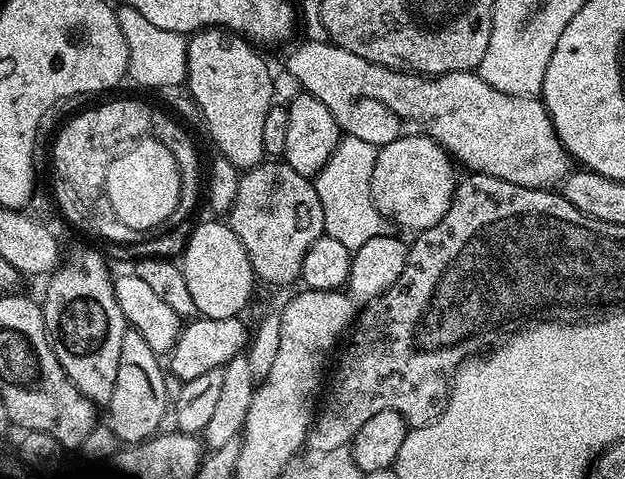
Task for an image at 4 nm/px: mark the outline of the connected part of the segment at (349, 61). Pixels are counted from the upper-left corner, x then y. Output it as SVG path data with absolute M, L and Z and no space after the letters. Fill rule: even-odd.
M322 41L323 43L299 43L287 55L287 71L300 83L302 90L306 94L317 97L317 101L321 101L321 105L325 105L325 109L329 109L329 113L333 113L333 117L337 121L340 132L352 135L354 139L361 141L369 141L372 148L378 149L385 146L389 142L397 141L398 138L409 137L410 135L427 135L433 141L437 142L447 151L448 155L454 157L458 162L463 162L470 172L480 175L492 175L493 177L501 177L501 181L509 181L513 185L521 185L529 189L537 189L545 191L555 189L562 184L563 180L571 174L573 170L573 160L560 143L553 121L547 112L547 106L543 104L542 98L534 95L510 95L509 93L501 93L497 89L493 89L493 85L489 85L475 71L458 71L457 73L445 73L444 75L417 75L409 71L394 71L388 67L377 65L373 61L369 61L365 57L357 57L357 53L349 53L349 49L341 49L336 47L330 41Z

